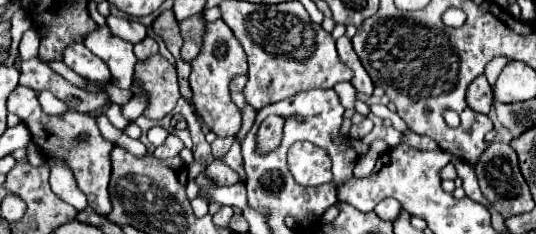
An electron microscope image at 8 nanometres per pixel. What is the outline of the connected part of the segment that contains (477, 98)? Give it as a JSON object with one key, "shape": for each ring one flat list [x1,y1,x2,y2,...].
{"shape":[[482,74,480,78,476,78,466,92,466,102,474,112,482,112,488,114,492,108,492,88,486,80,486,76]]}

